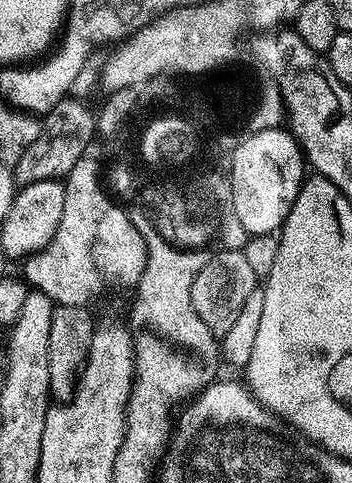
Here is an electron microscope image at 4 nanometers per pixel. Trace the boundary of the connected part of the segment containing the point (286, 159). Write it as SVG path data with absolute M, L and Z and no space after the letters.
M279 127L245 135L241 139L240 145L233 152L231 173L232 212L235 213L238 222L253 236L261 236L267 232L275 233L290 214L290 206L294 206L294 198L305 179L306 160L291 132Z

